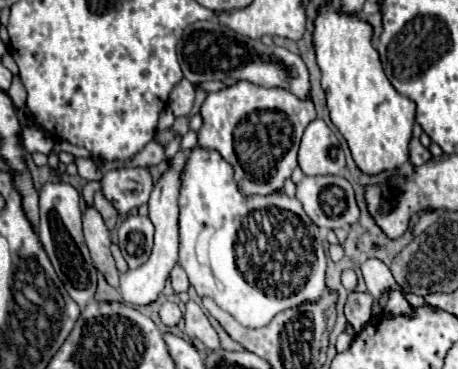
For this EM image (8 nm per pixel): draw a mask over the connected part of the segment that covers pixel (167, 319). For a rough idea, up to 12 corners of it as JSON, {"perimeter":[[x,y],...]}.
{"perimeter":[[172,302],[162,304],[160,320],[168,328],[182,320],[182,310]]}

